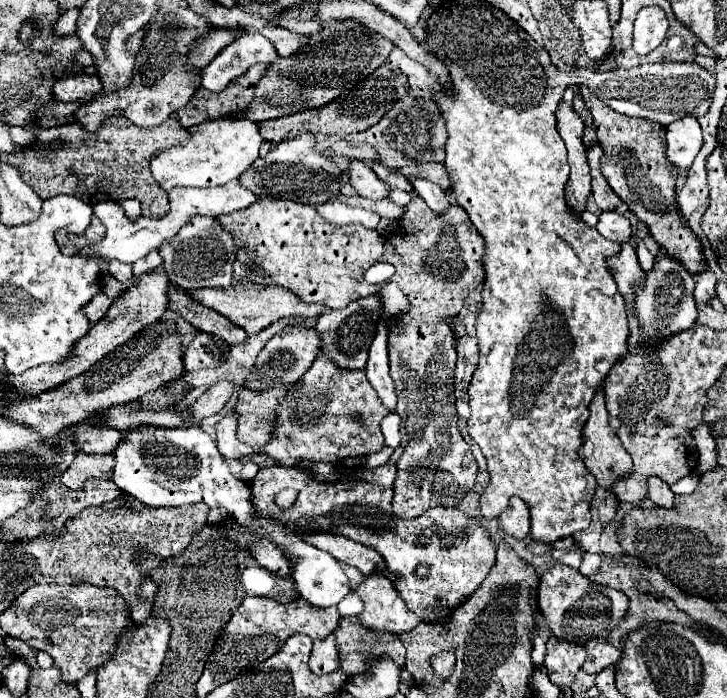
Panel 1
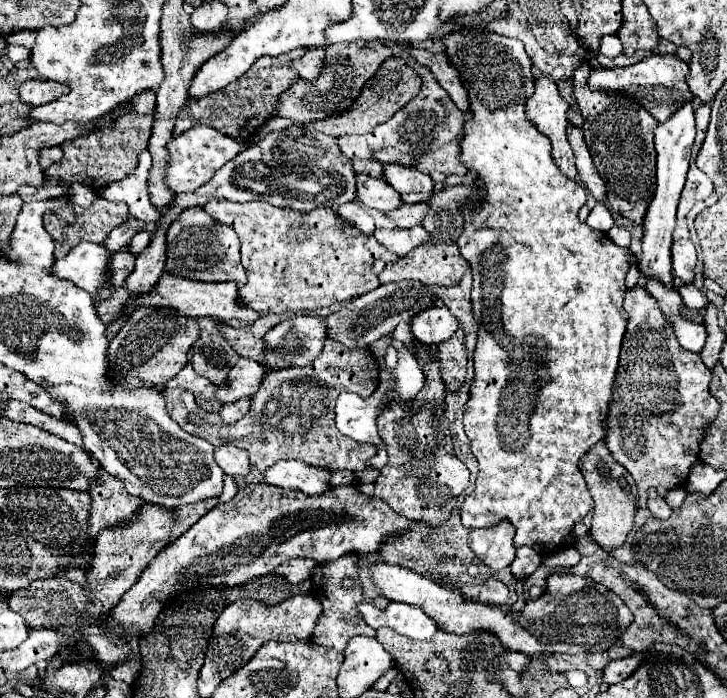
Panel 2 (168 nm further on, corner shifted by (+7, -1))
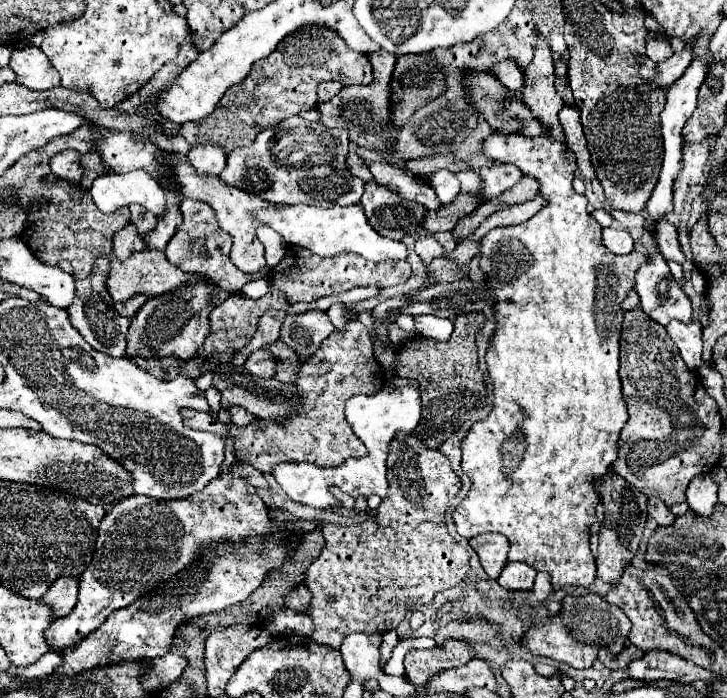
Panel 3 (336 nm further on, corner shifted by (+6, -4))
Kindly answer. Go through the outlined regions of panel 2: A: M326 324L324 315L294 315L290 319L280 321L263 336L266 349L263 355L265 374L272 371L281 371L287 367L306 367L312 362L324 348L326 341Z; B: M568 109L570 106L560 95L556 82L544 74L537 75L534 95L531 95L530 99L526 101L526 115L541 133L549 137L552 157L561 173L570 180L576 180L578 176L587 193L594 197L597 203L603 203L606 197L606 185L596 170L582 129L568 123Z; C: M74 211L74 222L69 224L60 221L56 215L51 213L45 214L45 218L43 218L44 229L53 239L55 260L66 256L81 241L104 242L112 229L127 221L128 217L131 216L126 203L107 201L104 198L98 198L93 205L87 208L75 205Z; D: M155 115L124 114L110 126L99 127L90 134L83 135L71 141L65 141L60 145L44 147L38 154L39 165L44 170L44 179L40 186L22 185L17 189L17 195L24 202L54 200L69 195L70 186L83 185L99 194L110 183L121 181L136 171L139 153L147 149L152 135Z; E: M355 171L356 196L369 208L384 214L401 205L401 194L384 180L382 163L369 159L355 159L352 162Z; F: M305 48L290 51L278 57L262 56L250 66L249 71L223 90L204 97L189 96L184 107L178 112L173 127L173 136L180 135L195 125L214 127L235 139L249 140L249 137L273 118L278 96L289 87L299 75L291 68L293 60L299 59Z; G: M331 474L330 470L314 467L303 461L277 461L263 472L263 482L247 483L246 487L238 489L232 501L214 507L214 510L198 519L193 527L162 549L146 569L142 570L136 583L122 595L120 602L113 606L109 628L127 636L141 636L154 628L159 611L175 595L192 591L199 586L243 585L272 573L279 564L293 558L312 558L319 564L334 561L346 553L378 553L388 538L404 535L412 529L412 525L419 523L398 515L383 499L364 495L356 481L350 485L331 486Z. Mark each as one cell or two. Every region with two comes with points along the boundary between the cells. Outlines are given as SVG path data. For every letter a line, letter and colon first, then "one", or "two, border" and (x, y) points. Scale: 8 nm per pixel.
A: one
B: two, border (570, 124), (567, 127), (566, 137), (574, 155), (577, 175)
C: one
D: two, border (58, 146), (61, 148), (62, 156), (44, 170)
E: two, border (355, 172), (363, 171), (372, 177), (383, 178)
F: one
G: two, border (263, 482), (265, 481), (284, 488), (294, 488), (307, 494), (320, 493), (331, 486)

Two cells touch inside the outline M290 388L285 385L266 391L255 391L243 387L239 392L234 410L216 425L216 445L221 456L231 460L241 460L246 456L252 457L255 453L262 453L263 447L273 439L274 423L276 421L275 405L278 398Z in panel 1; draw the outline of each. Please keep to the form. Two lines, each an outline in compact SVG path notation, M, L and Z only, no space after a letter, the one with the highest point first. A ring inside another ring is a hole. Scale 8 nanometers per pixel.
M285 385L271 390L255 391L243 387L239 392L234 406L238 415L237 439L249 445L255 453L262 453L263 447L273 439L275 405L289 388L290 385Z
M234 410L220 420L216 425L216 445L223 458L240 461L241 458L245 458L246 456L252 457L255 455L255 451L250 449L249 445L237 439L237 424L238 415Z

